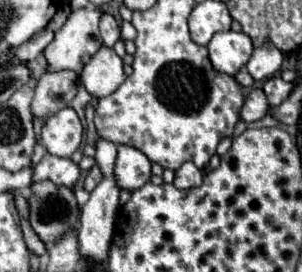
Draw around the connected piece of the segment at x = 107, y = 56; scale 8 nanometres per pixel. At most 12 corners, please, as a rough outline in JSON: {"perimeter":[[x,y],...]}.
{"perimeter":[[102,47],[84,67],[82,85],[98,99],[124,81],[124,63]]}

